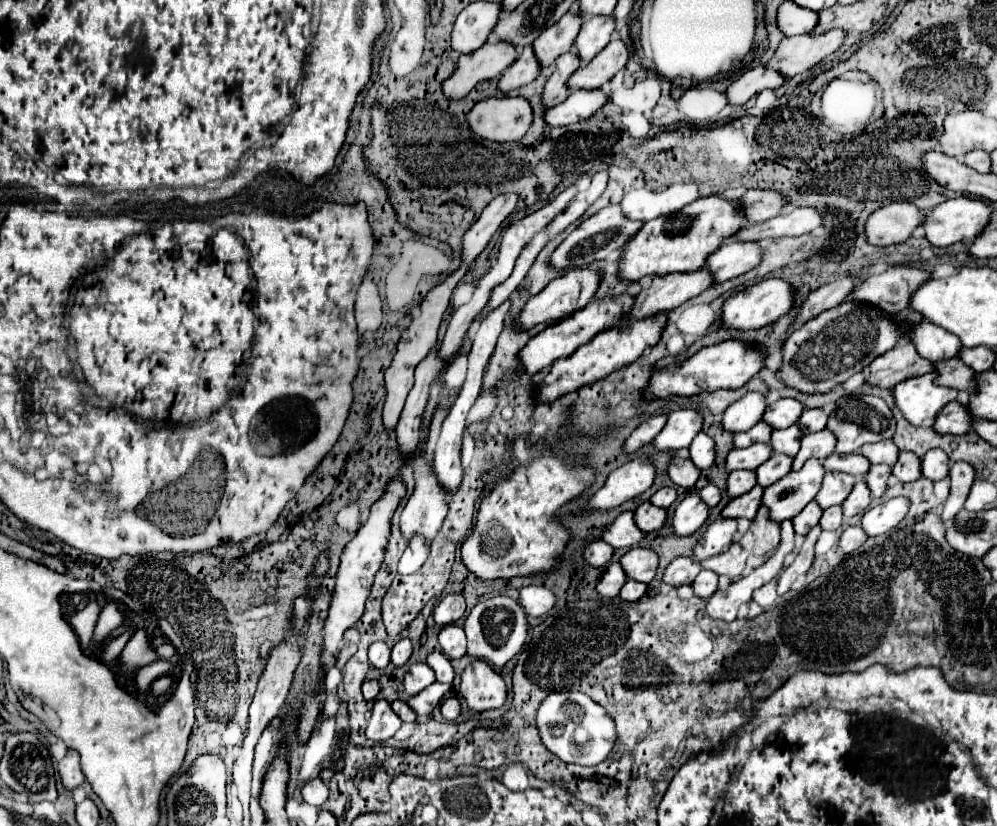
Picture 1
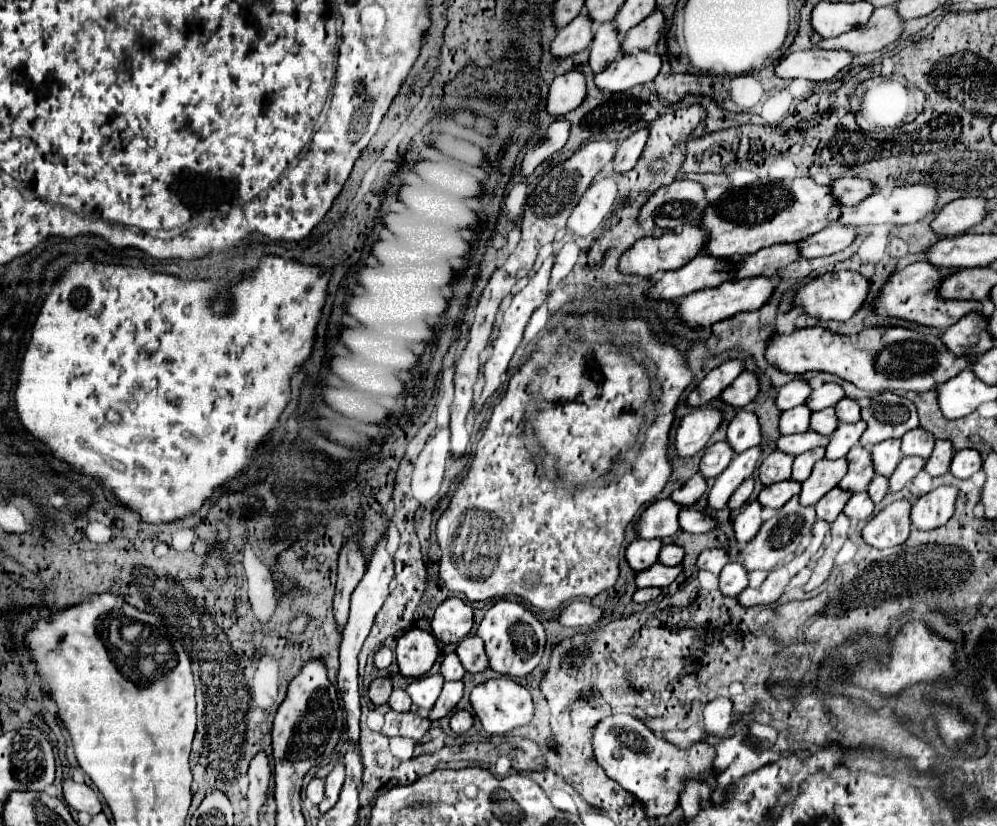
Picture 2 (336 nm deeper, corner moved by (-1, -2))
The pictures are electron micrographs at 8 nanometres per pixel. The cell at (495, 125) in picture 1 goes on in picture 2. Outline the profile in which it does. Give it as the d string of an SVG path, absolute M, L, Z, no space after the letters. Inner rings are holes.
M567 72L563 76L555 76L549 86L545 110L551 116L565 116L575 110L585 98L585 78L579 72Z

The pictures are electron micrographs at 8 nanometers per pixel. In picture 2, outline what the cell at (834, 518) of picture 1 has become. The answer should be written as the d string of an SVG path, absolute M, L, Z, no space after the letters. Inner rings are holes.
M859 492L859 494L855 494L855 496L849 498L849 502L843 508L843 514L849 516L853 522L857 522L857 520L871 518L873 510L875 510L875 504L867 496L867 492Z

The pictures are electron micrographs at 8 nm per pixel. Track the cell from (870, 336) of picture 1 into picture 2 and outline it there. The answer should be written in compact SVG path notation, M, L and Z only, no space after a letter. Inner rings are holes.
M915 262L899 272L893 272L889 280L885 282L881 294L873 300L873 312L881 318L901 318L901 320L915 322L919 326L937 328L937 330L945 330L947 326L955 324L959 318L963 318L971 310L979 312L981 302L951 302L951 300L935 298L935 282L939 282L943 274L951 274L951 270L947 268L935 270L935 266L927 262Z

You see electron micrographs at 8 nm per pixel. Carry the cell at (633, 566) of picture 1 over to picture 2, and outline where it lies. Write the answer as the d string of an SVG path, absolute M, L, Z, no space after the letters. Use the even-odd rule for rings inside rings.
M669 544L669 546L663 546L661 548L661 552L659 552L659 562L663 564L663 566L677 566L677 564L681 564L681 560L683 560L683 548L679 548L679 546L675 546L675 544Z

